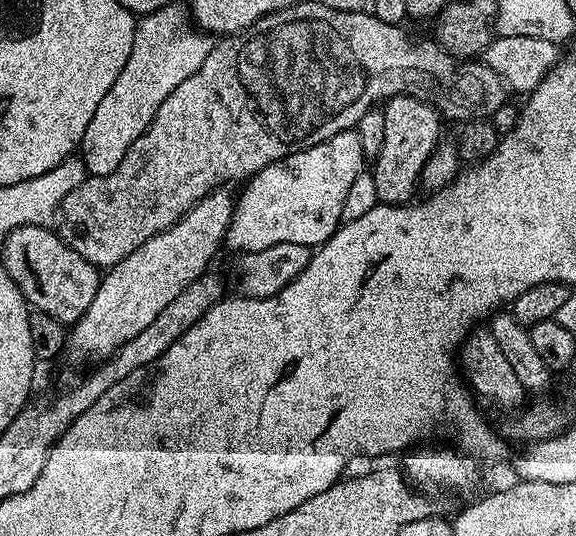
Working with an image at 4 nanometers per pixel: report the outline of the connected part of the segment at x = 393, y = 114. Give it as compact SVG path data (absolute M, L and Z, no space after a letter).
M396 95L383 104L386 121L385 140L370 174L374 177L374 189L378 189L378 200L384 205L404 205L413 198L416 183L421 182L426 161L441 142L441 116L435 107L409 95Z

